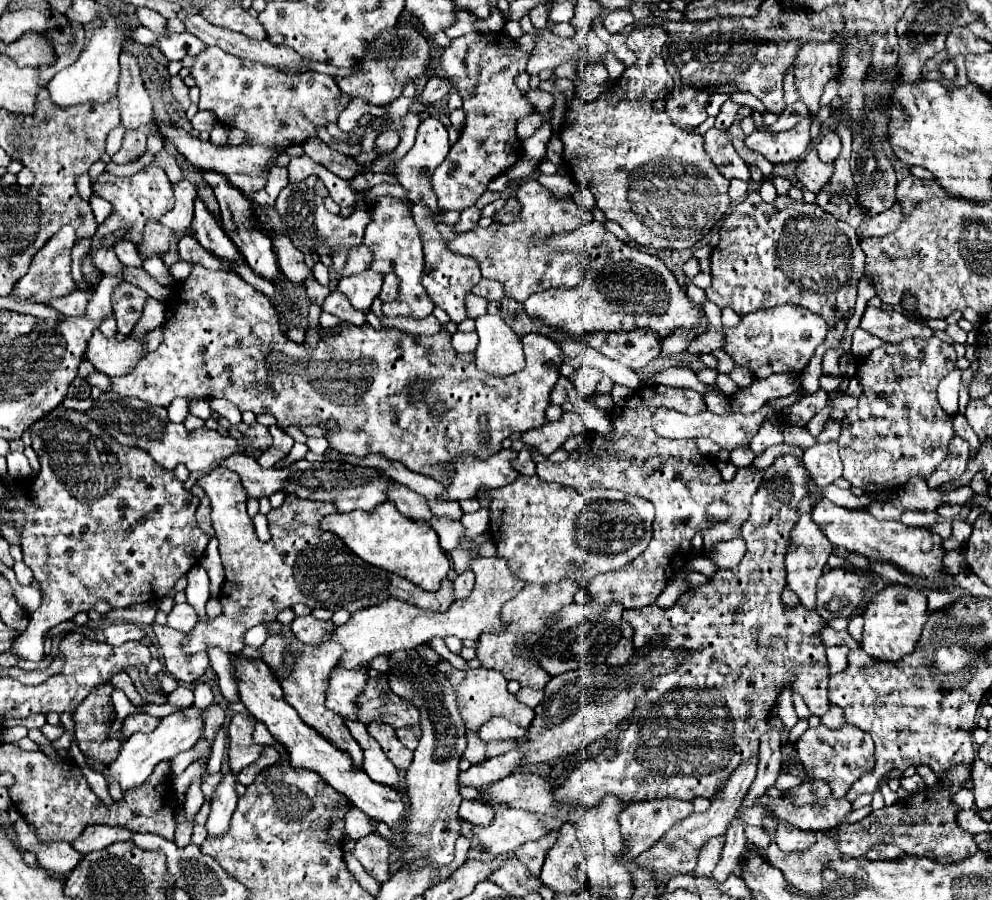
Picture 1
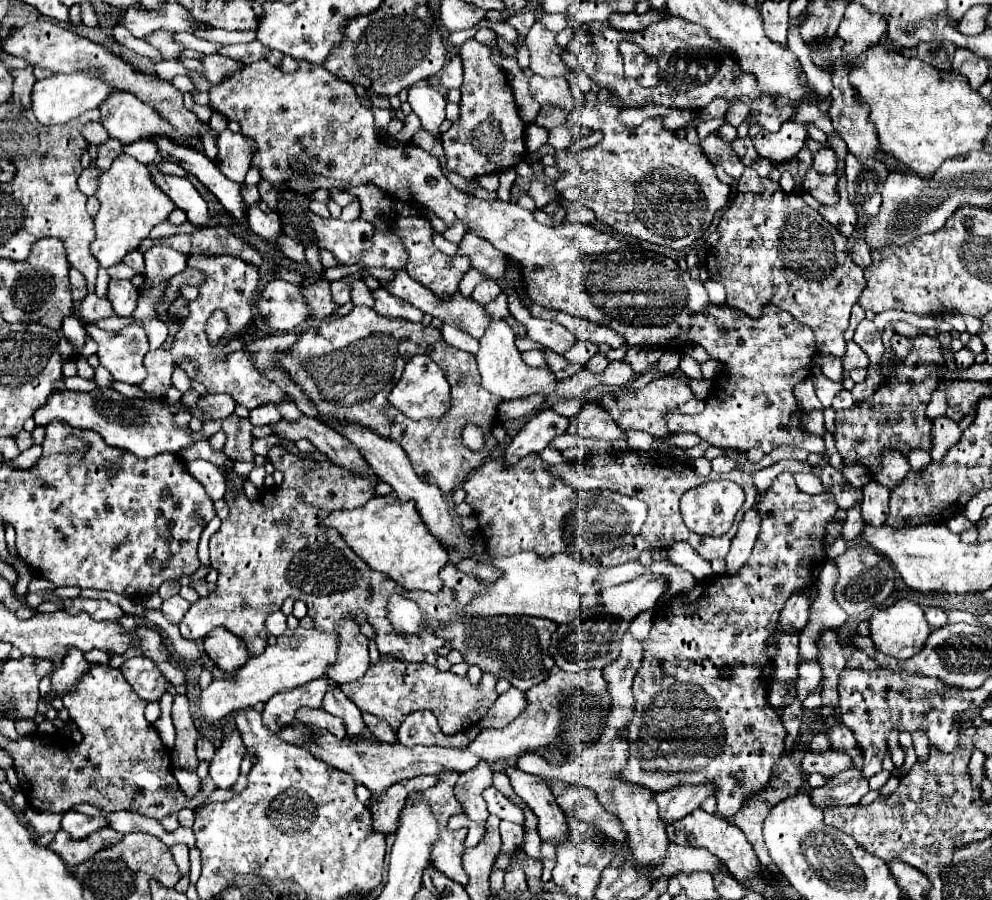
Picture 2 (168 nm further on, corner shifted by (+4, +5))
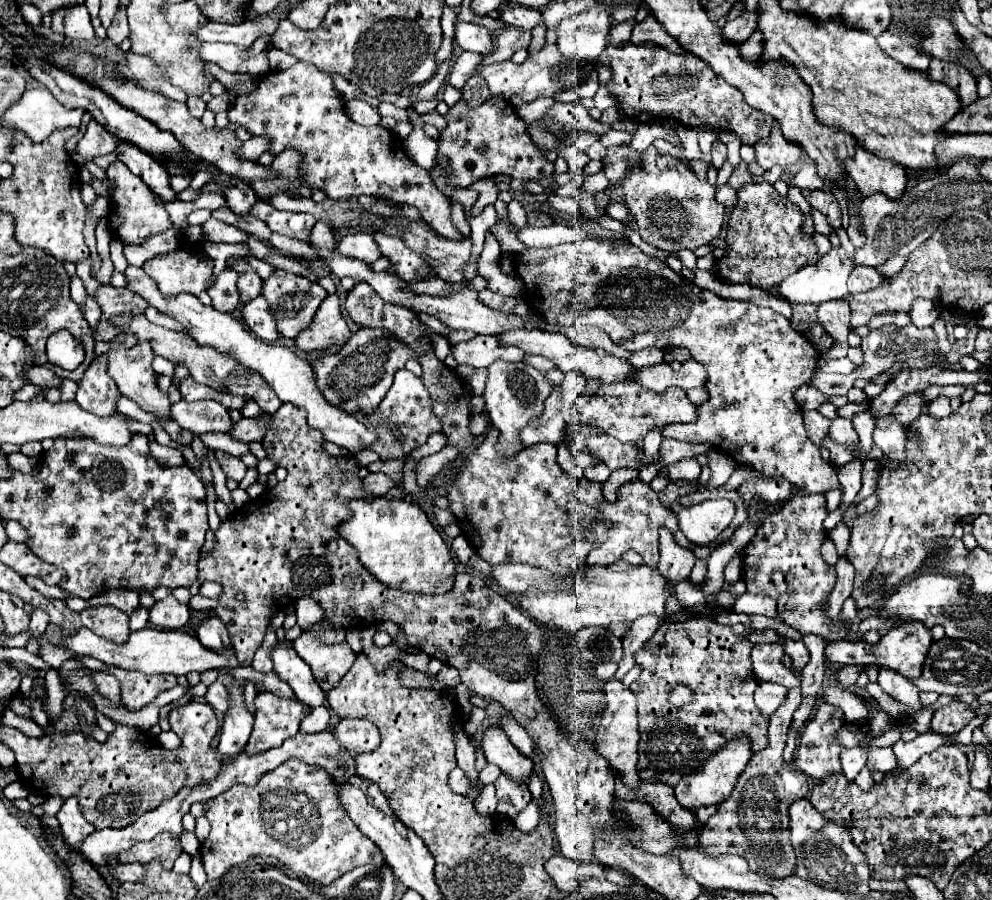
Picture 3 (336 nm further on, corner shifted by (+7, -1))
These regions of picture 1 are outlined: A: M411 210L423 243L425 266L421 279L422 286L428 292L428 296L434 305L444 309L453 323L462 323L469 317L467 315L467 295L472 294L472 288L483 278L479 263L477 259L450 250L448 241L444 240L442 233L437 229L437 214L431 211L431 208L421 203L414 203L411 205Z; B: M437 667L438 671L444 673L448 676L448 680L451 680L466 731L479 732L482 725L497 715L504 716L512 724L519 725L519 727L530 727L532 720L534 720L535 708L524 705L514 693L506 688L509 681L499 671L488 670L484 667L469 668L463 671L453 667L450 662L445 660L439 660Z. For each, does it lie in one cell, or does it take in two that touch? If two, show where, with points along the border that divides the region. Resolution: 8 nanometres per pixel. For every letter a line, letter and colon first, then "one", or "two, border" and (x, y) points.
A: one
B: one

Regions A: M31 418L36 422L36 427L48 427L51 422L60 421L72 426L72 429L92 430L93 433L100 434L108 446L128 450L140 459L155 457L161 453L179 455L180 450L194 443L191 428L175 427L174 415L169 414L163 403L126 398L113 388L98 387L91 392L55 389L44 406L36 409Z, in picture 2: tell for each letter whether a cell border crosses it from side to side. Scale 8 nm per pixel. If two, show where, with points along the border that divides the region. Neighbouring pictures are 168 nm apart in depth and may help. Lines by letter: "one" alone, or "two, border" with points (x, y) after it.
A: one

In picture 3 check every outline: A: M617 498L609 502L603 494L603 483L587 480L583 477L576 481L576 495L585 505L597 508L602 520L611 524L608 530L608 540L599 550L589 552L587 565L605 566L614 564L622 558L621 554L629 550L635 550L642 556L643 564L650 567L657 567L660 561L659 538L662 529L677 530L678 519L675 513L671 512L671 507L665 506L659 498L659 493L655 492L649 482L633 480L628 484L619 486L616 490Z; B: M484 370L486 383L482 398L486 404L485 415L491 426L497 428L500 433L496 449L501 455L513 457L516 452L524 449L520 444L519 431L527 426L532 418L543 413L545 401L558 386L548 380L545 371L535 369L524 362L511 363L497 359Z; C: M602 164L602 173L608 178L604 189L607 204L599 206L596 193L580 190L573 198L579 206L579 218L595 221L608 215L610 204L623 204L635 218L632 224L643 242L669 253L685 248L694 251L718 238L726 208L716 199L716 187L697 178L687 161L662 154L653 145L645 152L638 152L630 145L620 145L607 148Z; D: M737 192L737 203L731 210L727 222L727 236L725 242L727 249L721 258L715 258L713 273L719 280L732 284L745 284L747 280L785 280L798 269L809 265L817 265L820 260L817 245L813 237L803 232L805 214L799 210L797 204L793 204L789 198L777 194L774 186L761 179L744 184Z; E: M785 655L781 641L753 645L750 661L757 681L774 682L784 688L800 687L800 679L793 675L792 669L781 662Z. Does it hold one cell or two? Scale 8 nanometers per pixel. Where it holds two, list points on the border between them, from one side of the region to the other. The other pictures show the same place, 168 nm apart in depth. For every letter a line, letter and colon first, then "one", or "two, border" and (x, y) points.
A: one
B: one
C: one
D: one
E: one

